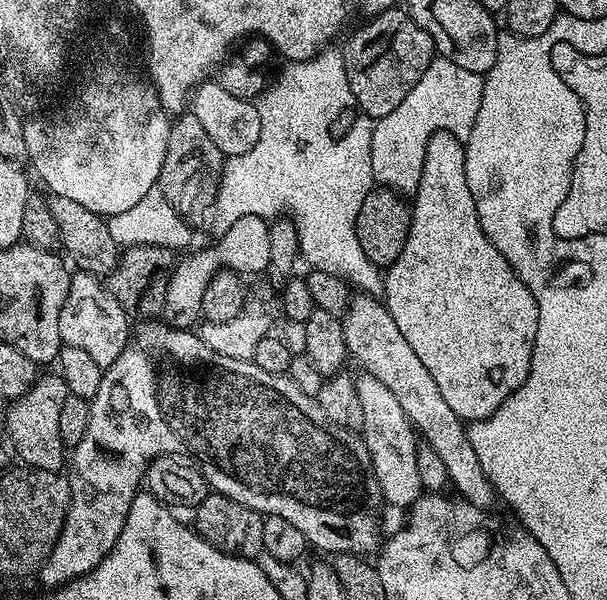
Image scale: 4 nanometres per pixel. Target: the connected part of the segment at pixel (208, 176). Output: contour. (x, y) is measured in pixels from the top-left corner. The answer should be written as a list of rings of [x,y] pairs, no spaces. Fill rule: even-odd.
[[[181,113],[169,124],[167,153],[159,169],[156,190],[186,221],[193,221],[196,215],[214,206],[221,177],[223,156],[220,149],[207,137],[207,132],[199,122],[199,117],[191,113]]]

